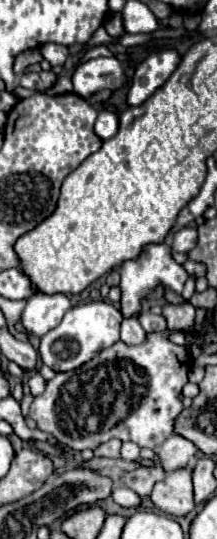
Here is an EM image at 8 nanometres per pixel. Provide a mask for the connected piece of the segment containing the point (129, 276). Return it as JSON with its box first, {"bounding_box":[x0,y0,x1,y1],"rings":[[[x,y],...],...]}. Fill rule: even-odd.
{"bounding_box":[119,241,189,319],"rings":[[[169,241],[145,245],[143,251],[139,253],[139,257],[123,261],[121,267],[119,267],[119,271],[121,271],[121,283],[119,283],[119,287],[121,287],[121,313],[127,319],[141,313],[143,299],[149,293],[153,293],[159,285],[181,285],[181,291],[183,291],[183,285],[189,279],[189,275],[183,269],[183,265],[179,265],[173,259],[173,249],[171,249]]]}

